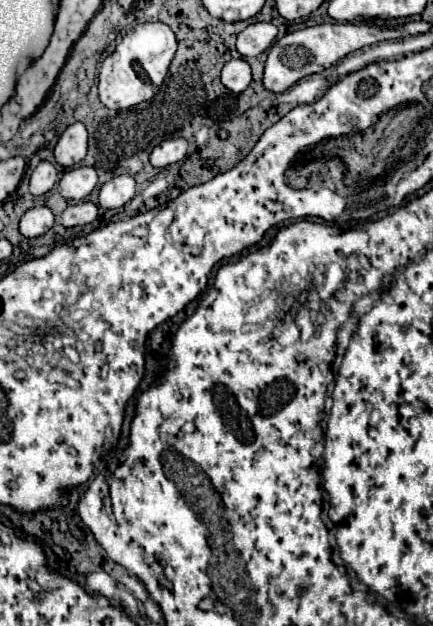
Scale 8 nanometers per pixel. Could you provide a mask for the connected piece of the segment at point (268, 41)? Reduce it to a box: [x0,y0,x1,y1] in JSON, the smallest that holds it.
[236,22,278,56]

